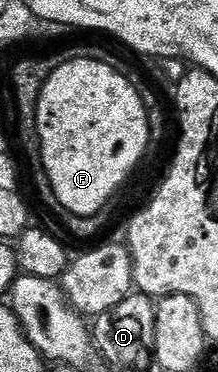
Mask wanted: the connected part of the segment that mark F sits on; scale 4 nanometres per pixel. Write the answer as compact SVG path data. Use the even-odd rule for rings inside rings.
M91 55L64 60L63 65L49 75L37 103L35 131L39 134L41 155L57 199L61 199L61 207L78 217L102 214L107 200L126 183L127 176L146 155L147 145L152 144L147 112L132 78L118 73L111 63L96 61Z

